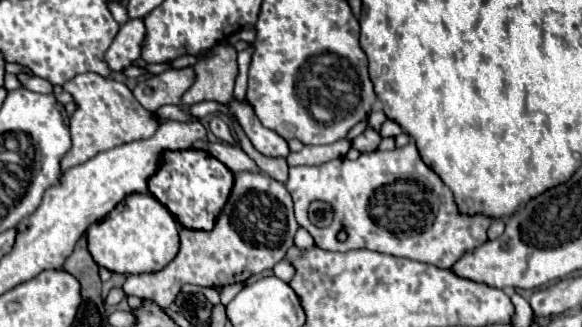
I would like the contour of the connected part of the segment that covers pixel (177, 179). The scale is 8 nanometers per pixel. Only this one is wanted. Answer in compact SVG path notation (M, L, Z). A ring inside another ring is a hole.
M176 150L162 152L160 166L156 174L148 180L148 190L154 198L158 198L174 218L190 230L210 230L222 212L230 190L234 184L234 174L206 150Z

